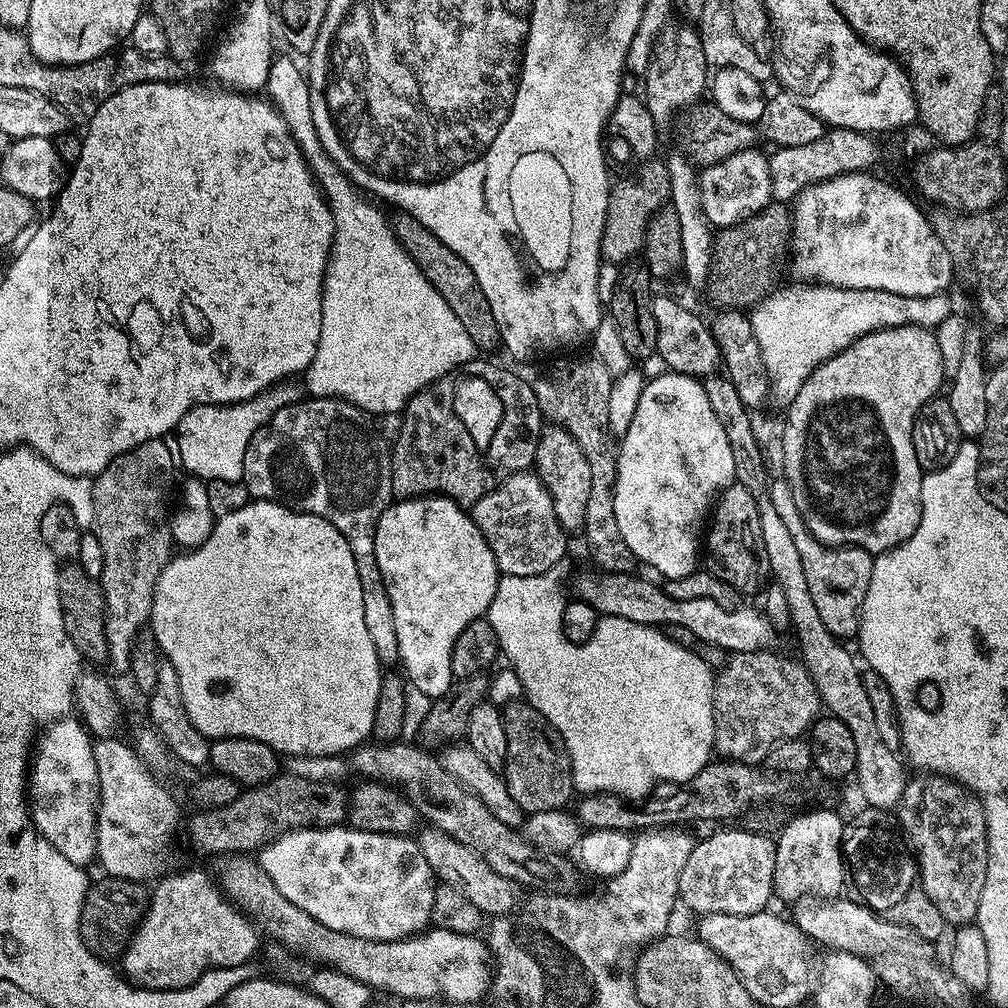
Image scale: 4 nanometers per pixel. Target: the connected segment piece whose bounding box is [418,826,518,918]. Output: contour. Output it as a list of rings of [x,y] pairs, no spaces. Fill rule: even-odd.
[[[431,826],[422,828],[419,829],[421,832],[420,836],[418,835],[418,843],[437,881],[454,886],[462,894],[466,894],[466,898],[470,898],[470,902],[474,902],[480,912],[492,918],[507,916],[517,907],[516,881],[498,874],[479,854],[470,850],[470,846],[458,842],[442,829]]]

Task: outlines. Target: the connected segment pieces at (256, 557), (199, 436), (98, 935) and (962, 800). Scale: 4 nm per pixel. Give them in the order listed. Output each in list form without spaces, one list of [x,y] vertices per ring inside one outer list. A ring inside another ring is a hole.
[[[257,499],[242,506],[242,510],[234,510],[234,514],[219,517],[206,542],[183,554],[173,555],[162,570],[158,586],[154,590],[150,627],[156,636],[157,649],[162,653],[163,659],[172,663],[178,674],[178,686],[182,690],[182,702],[186,702],[186,714],[190,714],[190,722],[194,722],[203,736],[212,740],[254,738],[258,742],[266,742],[266,746],[288,758],[348,754],[372,736],[382,665],[378,654],[374,654],[374,642],[366,630],[366,618],[362,610],[362,582],[358,582],[354,553],[344,535],[333,524],[326,522],[326,518],[293,512],[285,504],[275,504],[272,500]]]
[[[288,380],[280,381],[254,398],[237,404],[199,404],[180,419],[174,429],[174,452],[178,464],[193,477],[209,480],[243,480],[246,450],[254,434],[286,405],[303,399],[304,392]]]
[[[103,879],[97,884],[95,881],[86,894],[80,915],[80,936],[95,956],[112,962],[115,961],[115,956],[117,959],[123,953],[129,940],[135,935],[144,919],[144,913],[148,911],[150,896],[145,885],[135,880]]]
[[[920,774],[909,779],[898,805],[898,824],[916,858],[918,883],[938,906],[944,924],[963,926],[976,919],[982,886],[986,886],[988,827],[975,792],[946,776]]]

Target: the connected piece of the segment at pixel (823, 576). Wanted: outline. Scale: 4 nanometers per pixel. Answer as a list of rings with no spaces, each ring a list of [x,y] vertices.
[[[776,478],[770,484],[770,508],[782,518],[790,538],[794,538],[794,547],[802,557],[802,570],[806,570],[806,586],[814,598],[814,607],[822,618],[822,626],[830,630],[837,638],[855,637],[860,631],[866,590],[870,590],[873,553],[861,548],[830,548],[813,538],[808,527],[802,522],[794,506],[794,494],[790,494],[787,480]]]

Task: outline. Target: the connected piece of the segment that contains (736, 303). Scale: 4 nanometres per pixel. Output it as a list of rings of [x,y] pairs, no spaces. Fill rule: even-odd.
[[[773,202],[762,212],[757,212],[741,220],[739,224],[731,224],[728,228],[719,229],[712,237],[712,261],[708,274],[706,293],[720,310],[748,310],[760,303],[769,292],[773,291],[772,263],[789,247],[792,233],[792,213],[784,202]]]

